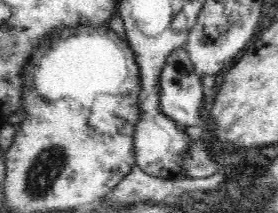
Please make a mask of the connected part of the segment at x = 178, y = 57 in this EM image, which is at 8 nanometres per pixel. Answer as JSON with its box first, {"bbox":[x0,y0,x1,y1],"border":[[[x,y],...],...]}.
{"bbox":[159,48,204,129],"border":[[[184,48],[174,49],[167,58],[162,69],[159,81],[161,93],[159,93],[160,110],[172,119],[179,129],[185,129],[191,125],[203,125],[201,109],[203,109],[204,88],[202,77],[194,73],[194,65],[190,57],[184,53]]]}

